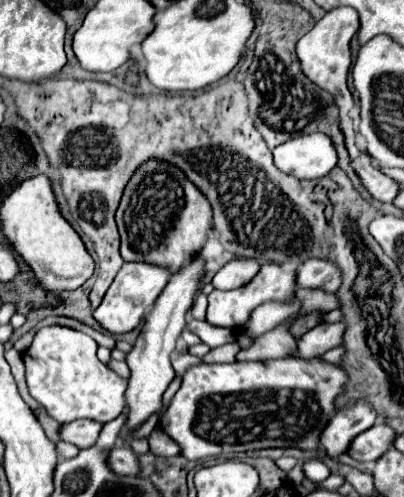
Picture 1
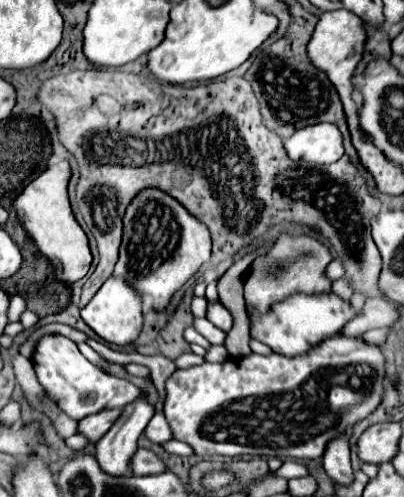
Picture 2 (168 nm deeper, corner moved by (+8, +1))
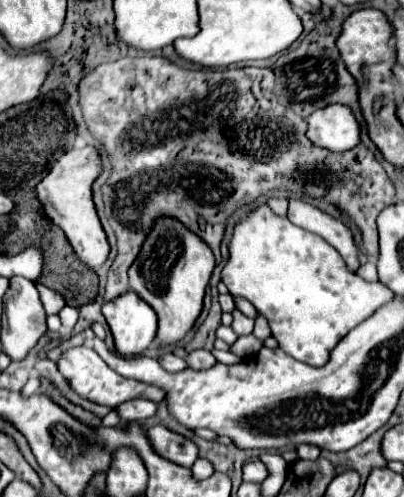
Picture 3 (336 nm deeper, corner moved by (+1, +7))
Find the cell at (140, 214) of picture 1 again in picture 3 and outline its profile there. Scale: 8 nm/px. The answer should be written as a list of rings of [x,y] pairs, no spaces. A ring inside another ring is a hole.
[[[157,217],[147,233],[141,251],[129,267],[129,287],[149,303],[159,317],[157,341],[173,345],[185,337],[201,313],[205,287],[209,283],[215,257],[211,247],[175,217]]]

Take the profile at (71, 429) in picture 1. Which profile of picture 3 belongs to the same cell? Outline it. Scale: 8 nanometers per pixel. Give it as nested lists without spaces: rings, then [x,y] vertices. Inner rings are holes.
[[[131,399],[121,403],[119,407],[115,407],[117,415],[121,417],[121,421],[139,421],[139,419],[147,419],[153,417],[153,413],[157,411],[157,403],[147,401],[147,399]]]

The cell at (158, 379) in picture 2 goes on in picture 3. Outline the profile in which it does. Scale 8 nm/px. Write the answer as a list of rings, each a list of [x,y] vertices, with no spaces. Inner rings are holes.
[[[203,349],[191,351],[191,353],[185,357],[185,361],[187,361],[187,365],[193,367],[193,369],[209,369],[211,365],[217,363],[215,357],[213,357],[209,351],[203,351]]]

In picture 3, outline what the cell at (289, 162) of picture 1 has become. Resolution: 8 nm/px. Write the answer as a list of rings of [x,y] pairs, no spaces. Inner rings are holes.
[[[329,105],[307,119],[307,139],[329,151],[349,151],[359,143],[359,123],[351,109]]]

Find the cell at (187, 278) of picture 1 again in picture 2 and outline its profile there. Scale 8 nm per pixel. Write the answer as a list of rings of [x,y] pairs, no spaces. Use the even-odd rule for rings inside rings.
[[[146,393],[142,395],[144,399],[140,397],[128,407],[124,407],[120,421],[116,421],[116,425],[96,443],[98,465],[108,475],[116,475],[116,477],[132,475],[130,461],[138,449],[136,441],[154,415],[154,409],[148,403]]]

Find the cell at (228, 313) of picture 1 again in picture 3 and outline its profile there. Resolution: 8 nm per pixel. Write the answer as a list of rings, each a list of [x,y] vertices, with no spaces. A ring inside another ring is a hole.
[[[233,311],[233,323],[231,323],[231,327],[233,327],[233,331],[237,333],[237,335],[251,335],[251,331],[253,331],[253,319],[249,319],[249,317],[245,317],[241,311]]]

